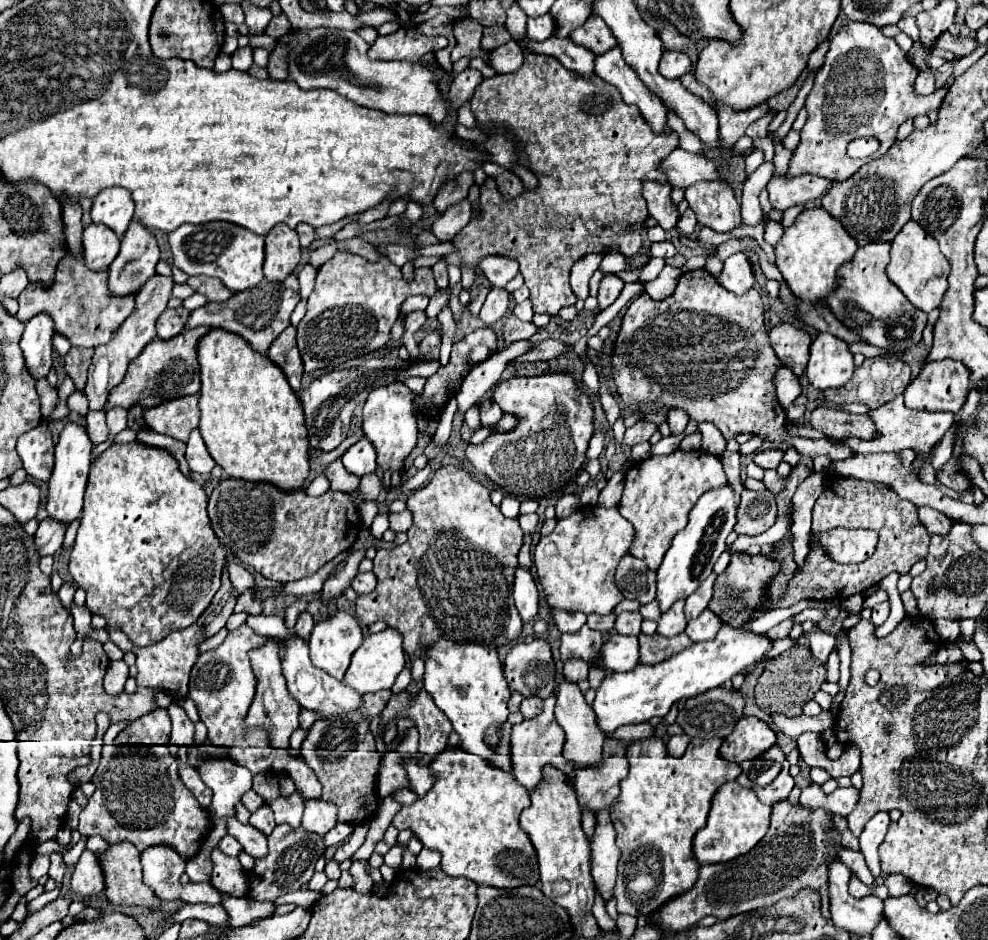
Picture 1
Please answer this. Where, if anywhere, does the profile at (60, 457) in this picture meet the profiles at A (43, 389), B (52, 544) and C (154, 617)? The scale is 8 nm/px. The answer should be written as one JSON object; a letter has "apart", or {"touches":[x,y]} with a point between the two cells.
{"A":"apart","B":{"touches":[56,521]},"C":{"touches":[85,489]}}

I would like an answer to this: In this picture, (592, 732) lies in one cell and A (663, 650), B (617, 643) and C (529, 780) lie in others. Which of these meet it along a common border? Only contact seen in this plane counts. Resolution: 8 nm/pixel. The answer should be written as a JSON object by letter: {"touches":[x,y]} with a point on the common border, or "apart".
{"A":"apart","B":"apart","C":{"touches":[564,734]}}

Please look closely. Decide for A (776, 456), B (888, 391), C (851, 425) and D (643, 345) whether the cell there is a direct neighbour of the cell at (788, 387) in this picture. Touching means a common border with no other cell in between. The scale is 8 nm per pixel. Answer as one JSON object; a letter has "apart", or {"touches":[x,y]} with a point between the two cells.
{"A":"apart","B":"apart","C":"apart","D":{"touches":[775,388]}}

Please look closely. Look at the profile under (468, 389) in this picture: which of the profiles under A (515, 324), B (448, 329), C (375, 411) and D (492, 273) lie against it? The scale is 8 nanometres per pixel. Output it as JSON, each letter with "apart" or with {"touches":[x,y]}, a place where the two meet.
{"A":{"touches":[518,340]},"B":"apart","C":"apart","D":"apart"}

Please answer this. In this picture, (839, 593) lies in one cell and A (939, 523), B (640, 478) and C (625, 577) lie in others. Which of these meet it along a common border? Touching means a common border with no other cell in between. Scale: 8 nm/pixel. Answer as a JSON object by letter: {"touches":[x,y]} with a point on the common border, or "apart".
{"A":{"touches":[922,522]},"B":"apart","C":"apart"}

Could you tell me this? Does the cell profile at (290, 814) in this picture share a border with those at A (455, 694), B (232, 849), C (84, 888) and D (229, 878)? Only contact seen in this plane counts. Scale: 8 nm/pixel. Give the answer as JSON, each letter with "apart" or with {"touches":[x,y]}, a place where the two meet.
{"A":"apart","B":"apart","C":"apart","D":"apart"}

